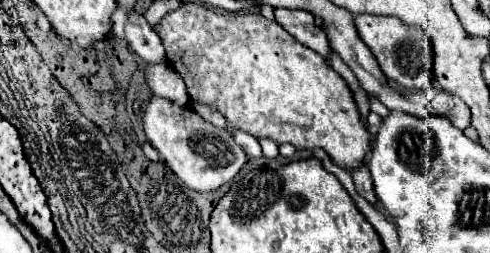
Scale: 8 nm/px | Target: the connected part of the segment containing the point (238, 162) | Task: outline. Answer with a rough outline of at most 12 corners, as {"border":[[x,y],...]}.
{"border":[[152,95],[144,131],[200,193],[228,183],[246,153],[188,105]]}

